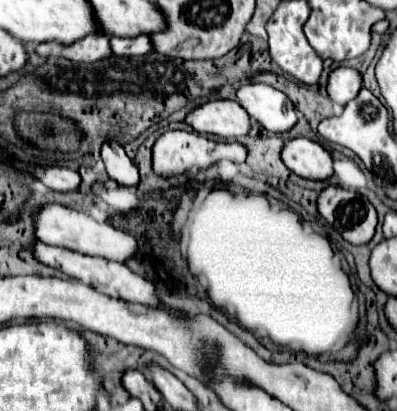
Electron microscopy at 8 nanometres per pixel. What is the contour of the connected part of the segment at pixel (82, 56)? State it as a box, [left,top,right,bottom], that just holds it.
[34,35,112,63]

